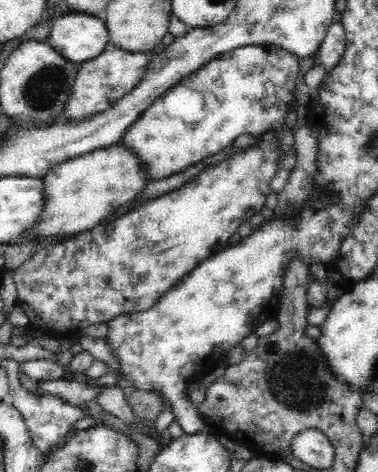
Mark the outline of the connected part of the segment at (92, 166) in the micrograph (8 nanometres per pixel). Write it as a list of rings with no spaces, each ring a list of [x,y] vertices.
[[[119,144],[94,149],[81,157],[54,166],[43,177],[43,213],[33,231],[27,231],[18,244],[32,239],[72,235],[92,230],[110,214],[140,195],[148,184],[143,164],[130,149]]]

